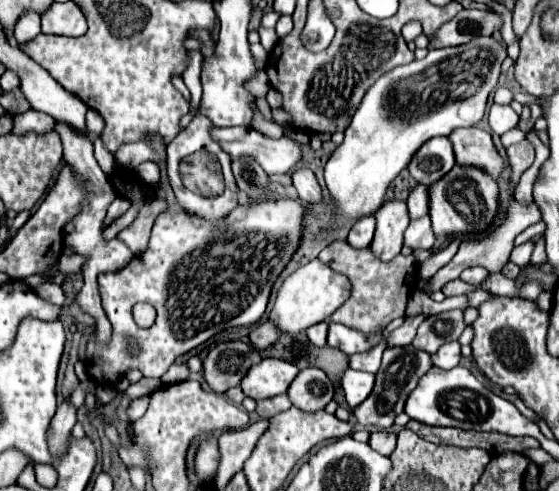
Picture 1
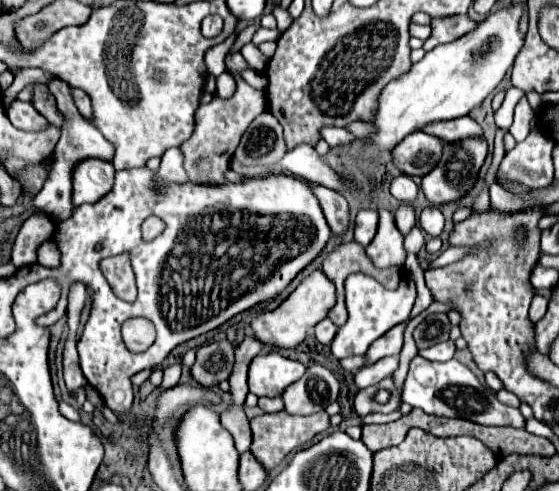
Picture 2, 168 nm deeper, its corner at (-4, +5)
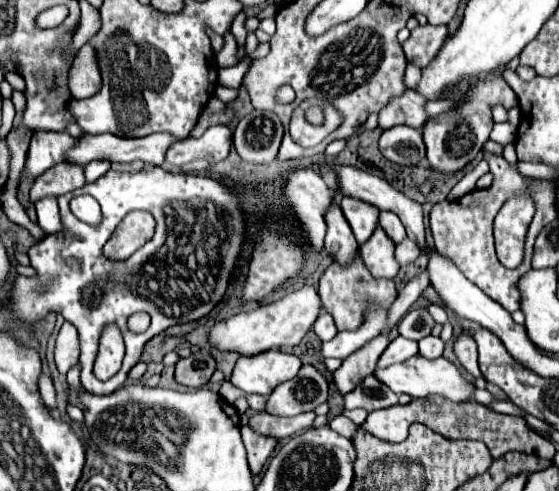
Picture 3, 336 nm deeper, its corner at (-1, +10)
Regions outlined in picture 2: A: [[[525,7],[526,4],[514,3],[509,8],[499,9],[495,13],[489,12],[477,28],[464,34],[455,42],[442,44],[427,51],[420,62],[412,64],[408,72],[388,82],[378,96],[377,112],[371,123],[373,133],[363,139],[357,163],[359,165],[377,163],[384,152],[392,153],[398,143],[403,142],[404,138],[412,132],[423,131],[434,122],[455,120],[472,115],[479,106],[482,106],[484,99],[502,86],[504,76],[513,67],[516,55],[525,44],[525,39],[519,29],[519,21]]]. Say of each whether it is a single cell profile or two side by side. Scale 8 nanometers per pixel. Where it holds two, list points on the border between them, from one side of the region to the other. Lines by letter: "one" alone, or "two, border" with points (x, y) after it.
A: one

